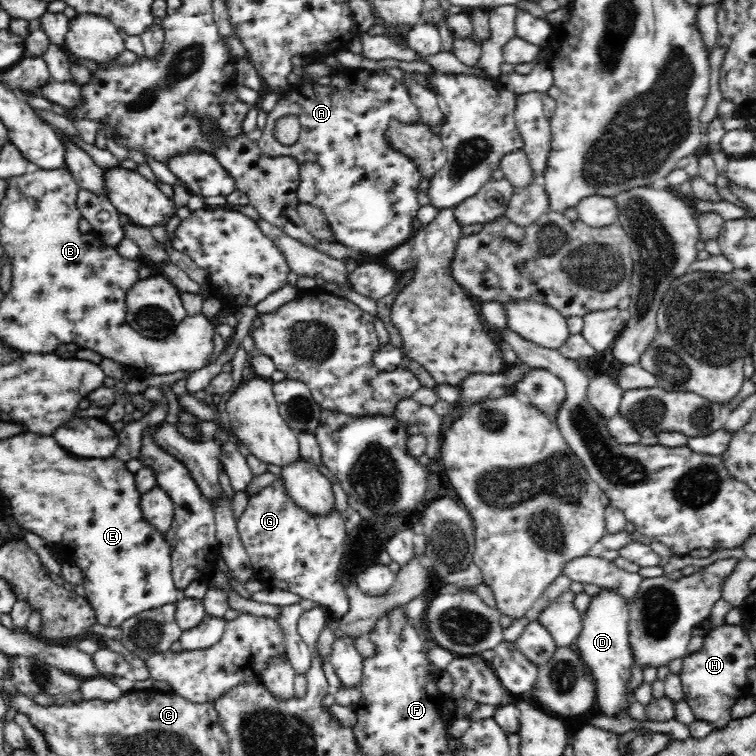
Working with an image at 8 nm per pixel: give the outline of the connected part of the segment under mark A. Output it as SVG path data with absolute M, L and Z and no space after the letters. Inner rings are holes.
M343 67L329 75L331 83L328 86L314 83L282 92L273 109L267 113L257 145L270 158L292 157L298 163L301 181L297 187L297 198L304 204L319 207L337 242L367 256L385 254L414 235L412 220L417 218L420 210L417 191L424 177L407 156L389 146L384 133L392 119L397 118L402 123L421 123L418 108L410 101L410 93L404 82L387 74ZM288 114L298 117L302 130L298 140L286 146L274 136L274 126L278 118Z

